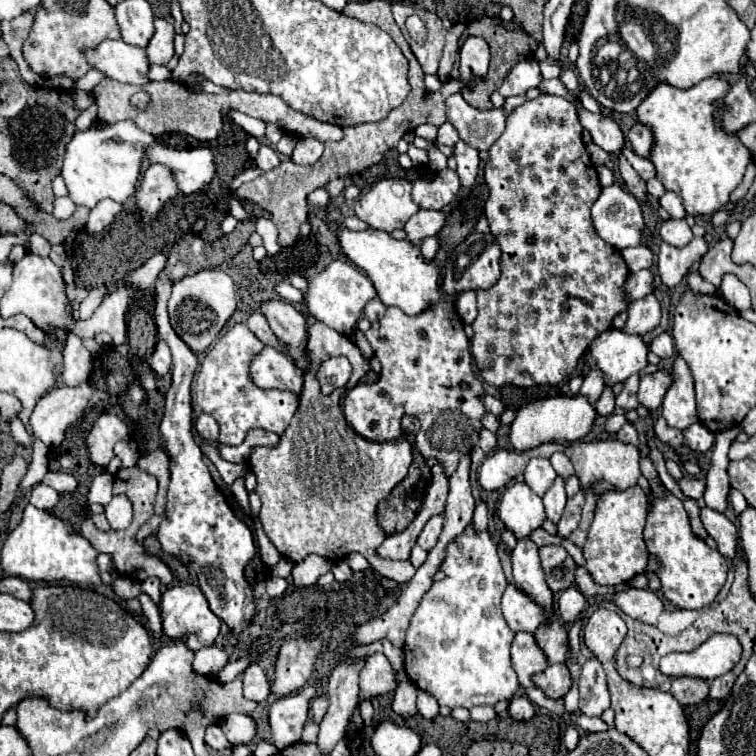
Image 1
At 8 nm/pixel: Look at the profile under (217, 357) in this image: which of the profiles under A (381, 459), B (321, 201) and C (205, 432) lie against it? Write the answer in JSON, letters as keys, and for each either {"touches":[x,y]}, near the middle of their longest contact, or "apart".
{"A":{"touches":[292,417]},"B":"apart","C":{"touches":[215,421]}}

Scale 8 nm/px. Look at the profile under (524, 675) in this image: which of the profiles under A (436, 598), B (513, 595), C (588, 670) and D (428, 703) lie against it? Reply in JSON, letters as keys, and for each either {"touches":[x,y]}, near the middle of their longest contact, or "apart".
{"A":{"touches":[512,663]},"B":{"touches":[524,631]},"C":"apart","D":"apart"}

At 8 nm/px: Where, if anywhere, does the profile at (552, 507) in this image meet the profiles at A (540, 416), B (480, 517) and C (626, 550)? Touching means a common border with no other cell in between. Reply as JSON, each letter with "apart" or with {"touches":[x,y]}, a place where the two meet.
{"A":"apart","B":"apart","C":"apart"}

